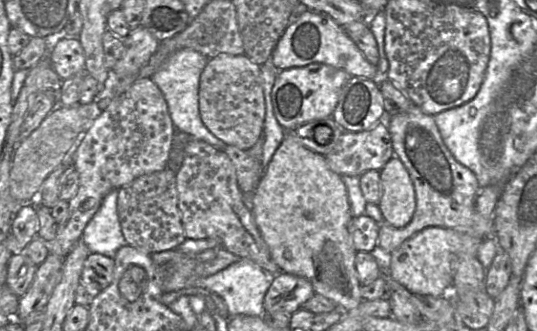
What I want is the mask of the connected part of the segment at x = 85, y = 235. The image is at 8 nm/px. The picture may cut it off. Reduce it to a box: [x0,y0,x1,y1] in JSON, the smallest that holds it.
[80,190,127,258]

